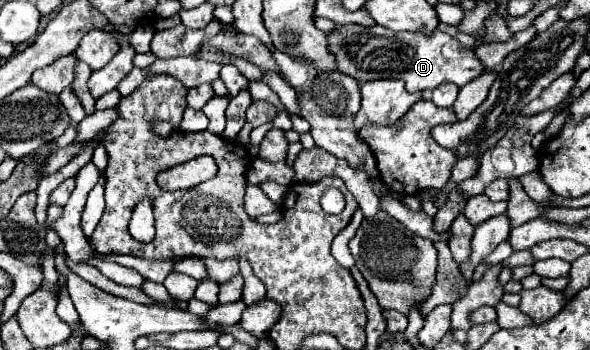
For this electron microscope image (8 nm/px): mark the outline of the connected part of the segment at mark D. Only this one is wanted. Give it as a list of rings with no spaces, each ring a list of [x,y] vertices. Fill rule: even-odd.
[[[345,24],[327,34],[327,48],[337,60],[337,70],[353,76],[359,84],[381,78],[399,78],[405,82],[407,92],[433,90],[443,82],[463,86],[471,82],[471,78],[485,72],[485,66],[475,60],[473,50],[463,48],[455,38],[439,30],[435,30],[431,36],[421,36],[411,32],[391,32],[379,24]],[[367,32],[371,32],[371,36],[367,36]]]

